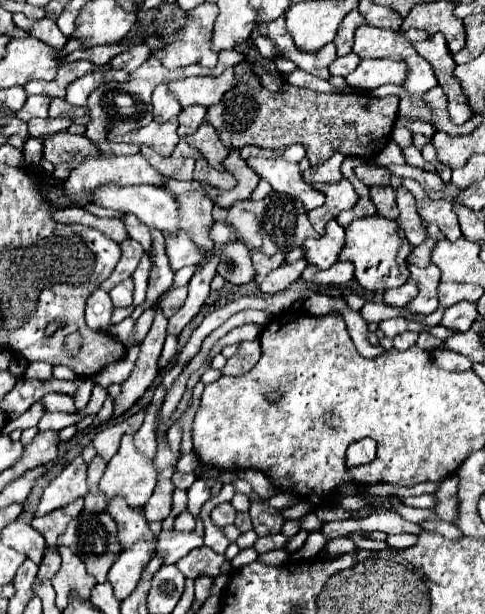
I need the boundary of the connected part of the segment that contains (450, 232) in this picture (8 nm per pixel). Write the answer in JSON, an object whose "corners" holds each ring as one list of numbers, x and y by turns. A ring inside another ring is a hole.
{"corners":[[429,195,415,197,417,211,425,223,435,223,445,233,449,241,457,241,461,237,457,215,453,213,453,203,449,201,433,201]]}

